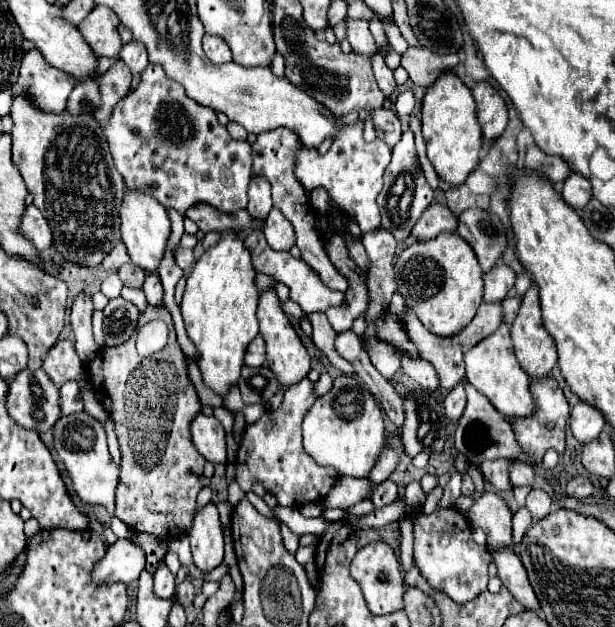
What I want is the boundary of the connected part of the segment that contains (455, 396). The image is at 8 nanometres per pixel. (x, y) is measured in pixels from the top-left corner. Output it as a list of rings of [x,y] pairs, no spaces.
[[[462,383],[456,385],[444,399],[444,411],[450,421],[458,421],[462,417],[462,411],[466,409],[466,393]]]

